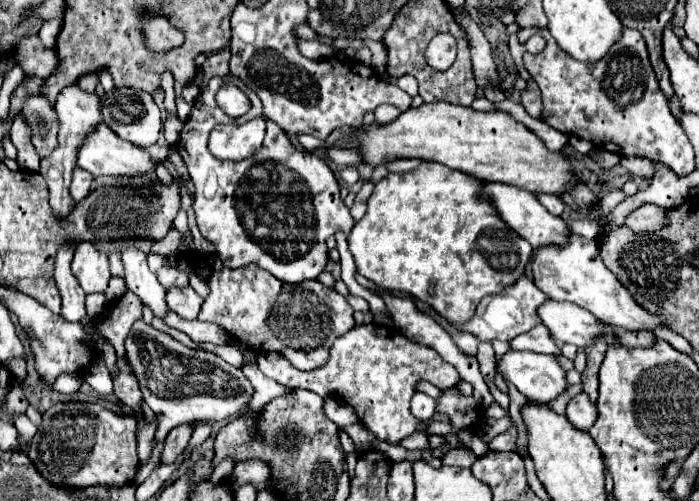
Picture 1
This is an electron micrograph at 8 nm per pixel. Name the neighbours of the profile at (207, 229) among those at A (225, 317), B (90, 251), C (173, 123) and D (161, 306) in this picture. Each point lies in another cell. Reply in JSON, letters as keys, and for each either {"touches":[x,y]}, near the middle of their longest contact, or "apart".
{"A":{"touches":[270,273]},"B":"apart","C":{"touches":[180,132]},"D":"apart"}

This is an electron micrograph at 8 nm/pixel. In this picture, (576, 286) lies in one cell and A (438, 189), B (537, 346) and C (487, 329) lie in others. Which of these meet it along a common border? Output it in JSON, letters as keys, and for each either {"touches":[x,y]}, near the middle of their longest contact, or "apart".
{"A":{"touches":[529,259]},"B":"apart","C":{"touches":[538,287]}}

